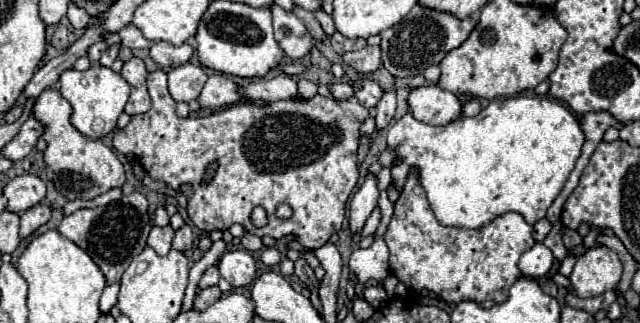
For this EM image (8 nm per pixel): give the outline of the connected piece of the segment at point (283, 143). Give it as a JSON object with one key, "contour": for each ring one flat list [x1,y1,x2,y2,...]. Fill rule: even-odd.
{"contour":[[154,70,148,74,148,90,152,96,152,108,146,114,132,116,130,124,114,134,114,148,118,152,132,152,148,176,156,182,164,182,172,190,190,184,193,195,188,204,190,220,206,232,226,230,232,224,242,224,250,234,282,238,296,234,298,242,306,250,316,250,328,242,328,238,340,230,346,214,346,200,358,182,356,150,360,140,360,124,368,118,368,110,354,98,330,100,314,96,312,100,278,100,264,106,252,102,240,102,232,108,212,112,204,118,180,118,176,116,176,102,166,88,166,72],[288,204,292,216,280,220,276,208],[254,206,264,206,268,212,268,226,256,228,250,224,250,212]]}

